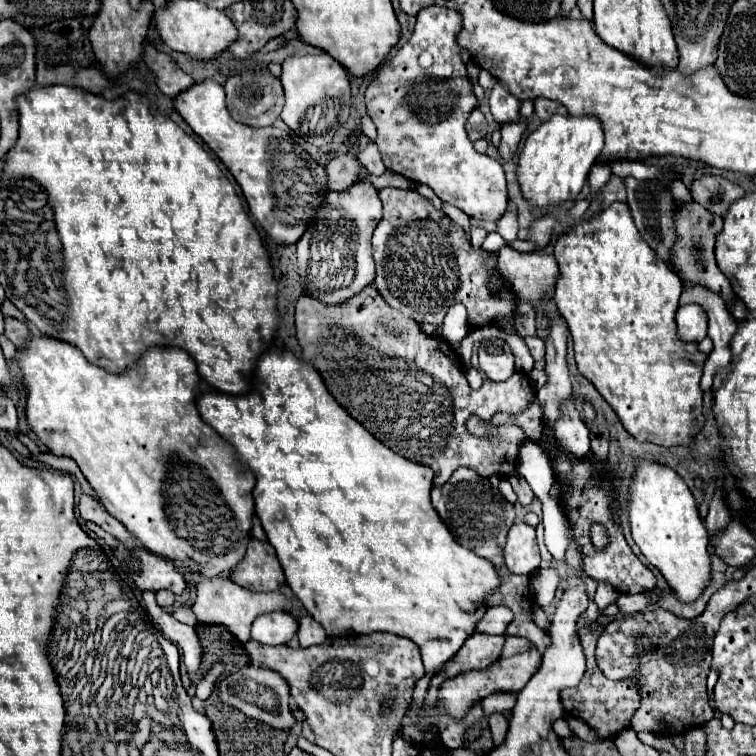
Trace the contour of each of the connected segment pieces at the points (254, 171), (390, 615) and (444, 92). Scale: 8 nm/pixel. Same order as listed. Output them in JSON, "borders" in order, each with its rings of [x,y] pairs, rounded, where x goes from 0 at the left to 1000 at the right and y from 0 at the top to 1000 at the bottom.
{"borders":[[[[270,106],[265,111],[257,111],[254,119],[243,119],[230,132],[233,146],[238,153],[251,164],[251,169],[286,201],[286,206],[299,217],[299,222],[307,228],[312,241],[317,243],[331,283],[341,291],[341,296],[354,307],[354,312],[373,325],[392,323],[399,310],[392,304],[392,299],[376,299],[362,288],[362,254],[360,254],[360,214],[354,206],[354,193],[360,183],[384,183],[378,172],[352,167],[352,169],[333,169],[320,161],[312,161],[302,143],[299,143],[299,130],[296,130],[296,116],[283,108],[283,106]]],[[[360,458],[354,460],[339,481],[336,516],[328,521],[296,521],[296,519],[272,519],[262,524],[262,545],[272,561],[278,561],[307,593],[312,595],[315,608],[336,627],[339,643],[336,643],[336,675],[339,683],[347,690],[347,698],[352,704],[354,717],[365,728],[365,738],[378,759],[378,770],[392,786],[392,791],[402,799],[402,804],[418,817],[418,823],[426,825],[434,841],[458,841],[460,836],[471,839],[489,839],[497,833],[519,836],[526,841],[542,844],[548,852],[553,852],[558,862],[558,876],[563,889],[577,889],[587,876],[593,876],[614,852],[614,847],[627,836],[630,823],[640,815],[640,786],[648,786],[659,775],[659,759],[651,746],[646,746],[640,738],[630,735],[624,728],[608,722],[593,698],[582,690],[582,683],[569,667],[569,648],[571,648],[571,630],[574,624],[566,622],[566,616],[556,616],[550,611],[542,611],[532,606],[529,601],[519,598],[513,590],[508,590],[503,582],[492,579],[481,563],[476,563],[431,516],[429,503],[423,500],[423,492],[405,476],[394,474],[384,460]]],[[[566,8],[553,16],[550,37],[542,53],[526,66],[526,71],[503,93],[500,103],[484,119],[487,153],[497,164],[505,212],[513,225],[537,233],[540,238],[566,243],[577,259],[598,272],[614,278],[630,291],[656,291],[669,280],[669,235],[664,217],[643,204],[627,198],[624,185],[616,177],[616,159],[630,143],[630,127],[624,122],[616,87],[608,79],[608,61],[603,58],[603,42],[608,40],[608,19],[587,8]]]]}

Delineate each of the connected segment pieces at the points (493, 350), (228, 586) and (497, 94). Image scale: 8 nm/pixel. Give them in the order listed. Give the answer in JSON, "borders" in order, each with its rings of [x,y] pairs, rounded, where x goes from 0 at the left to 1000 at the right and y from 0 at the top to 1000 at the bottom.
{"borders":[[[[648,447],[635,452],[635,489],[643,500],[661,505],[672,503],[680,492],[680,468],[664,447]]],[[[228,743],[228,749],[241,759],[243,767],[251,767],[259,772],[259,783],[262,783],[262,791],[259,791],[259,799],[254,802],[259,817],[265,823],[272,823],[272,825],[294,825],[302,831],[302,836],[307,836],[320,852],[325,852],[331,847],[328,841],[328,833],[331,833],[331,825],[336,823],[339,815],[349,812],[349,810],[386,810],[386,796],[378,786],[373,783],[352,783],[352,786],[333,786],[331,780],[323,780],[320,775],[312,775],[307,767],[296,765],[296,762],[286,762],[286,765],[275,765],[270,762],[267,757],[262,754],[254,754],[251,749],[246,746],[233,746]]],[[[661,108],[653,111],[646,138],[648,138],[648,148],[659,164],[683,161],[688,153],[688,132],[683,132],[680,124],[675,124]]]]}

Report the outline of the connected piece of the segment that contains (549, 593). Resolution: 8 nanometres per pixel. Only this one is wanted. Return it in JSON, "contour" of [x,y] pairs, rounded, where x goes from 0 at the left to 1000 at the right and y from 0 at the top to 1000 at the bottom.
{"contour":[[[714,751],[701,762],[701,770],[704,770],[706,788],[709,788],[709,799],[714,799],[717,804],[728,802],[733,794],[733,783],[738,778],[741,762],[728,751]]]}

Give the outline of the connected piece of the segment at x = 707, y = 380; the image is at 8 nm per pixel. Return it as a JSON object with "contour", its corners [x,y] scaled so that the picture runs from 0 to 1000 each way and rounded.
{"contour":[[[921,378],[921,384],[905,384],[902,399],[926,402],[937,413],[937,444],[944,452],[944,463],[939,466],[931,481],[931,497],[926,511],[929,516],[939,516],[942,495],[947,492],[947,484],[958,484],[958,479],[963,479],[963,452],[966,444],[971,442],[974,423],[960,410],[958,399],[947,394],[947,389],[937,389],[937,384],[926,384],[926,378]]]}

